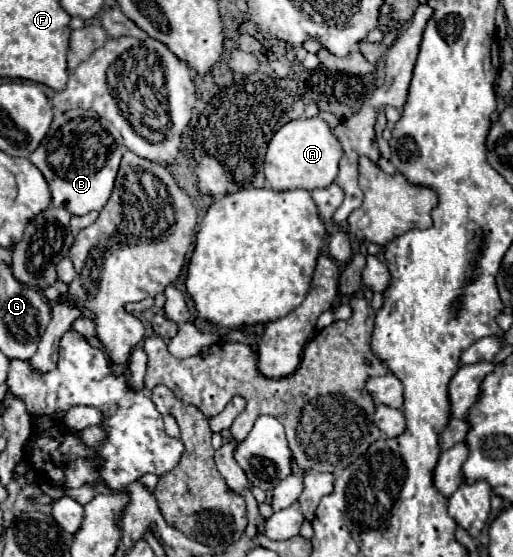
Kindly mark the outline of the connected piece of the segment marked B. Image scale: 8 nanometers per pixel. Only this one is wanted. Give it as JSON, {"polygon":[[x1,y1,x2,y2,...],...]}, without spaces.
{"polygon":[[68,110,68,112,62,112,62,114,54,116,46,138,28,156,28,160,46,178,48,188,50,188,50,196,52,196,52,206,64,208,72,216,84,216,92,210,102,210,104,204,108,202,124,150,126,150,126,146,122,144,120,134,116,130,108,130,104,126,104,122,98,118,96,112,92,112,92,110]]}

